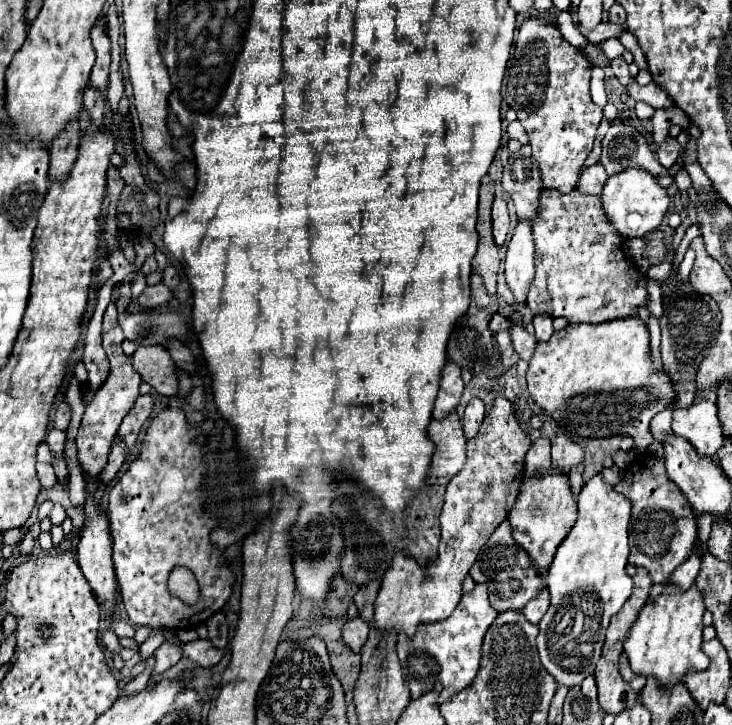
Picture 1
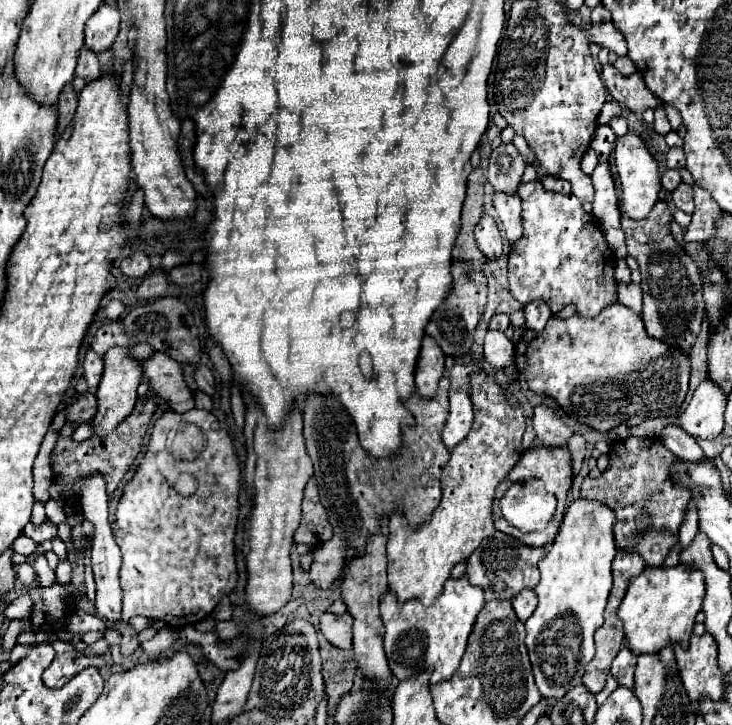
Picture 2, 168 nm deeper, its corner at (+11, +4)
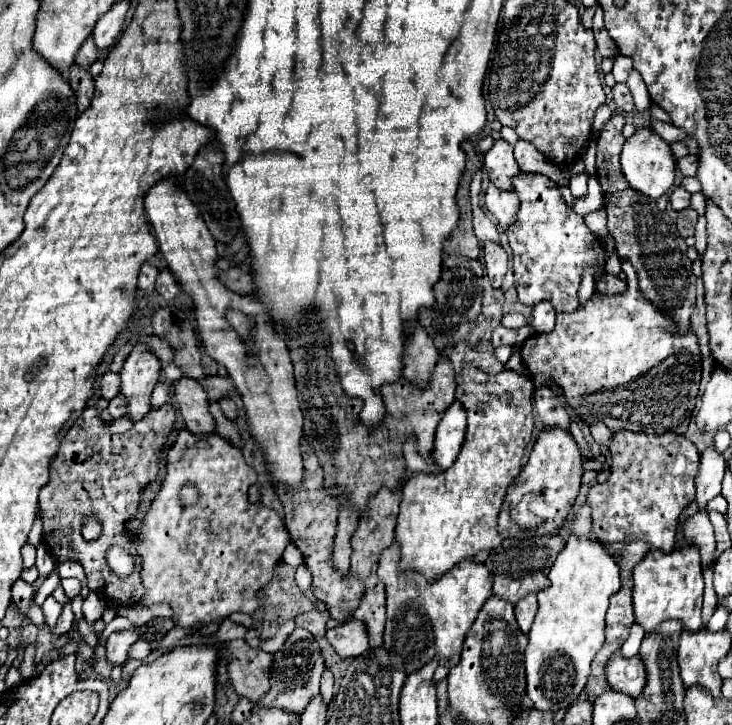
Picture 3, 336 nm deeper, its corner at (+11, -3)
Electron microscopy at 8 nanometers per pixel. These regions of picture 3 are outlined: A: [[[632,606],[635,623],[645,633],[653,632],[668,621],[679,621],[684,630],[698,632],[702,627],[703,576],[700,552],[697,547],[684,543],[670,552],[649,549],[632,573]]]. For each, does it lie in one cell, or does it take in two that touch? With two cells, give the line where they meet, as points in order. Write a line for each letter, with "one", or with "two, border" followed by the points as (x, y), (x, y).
A: one

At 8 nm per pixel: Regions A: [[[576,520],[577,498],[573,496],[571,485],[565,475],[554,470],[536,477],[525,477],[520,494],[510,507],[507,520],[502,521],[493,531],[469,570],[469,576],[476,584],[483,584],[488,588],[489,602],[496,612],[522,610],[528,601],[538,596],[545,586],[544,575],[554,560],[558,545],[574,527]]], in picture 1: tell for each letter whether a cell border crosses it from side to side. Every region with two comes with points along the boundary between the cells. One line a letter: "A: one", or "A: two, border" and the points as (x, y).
A: two, border (507, 519), (513, 540), (529, 556), (529, 560), (535, 570), (543, 576)

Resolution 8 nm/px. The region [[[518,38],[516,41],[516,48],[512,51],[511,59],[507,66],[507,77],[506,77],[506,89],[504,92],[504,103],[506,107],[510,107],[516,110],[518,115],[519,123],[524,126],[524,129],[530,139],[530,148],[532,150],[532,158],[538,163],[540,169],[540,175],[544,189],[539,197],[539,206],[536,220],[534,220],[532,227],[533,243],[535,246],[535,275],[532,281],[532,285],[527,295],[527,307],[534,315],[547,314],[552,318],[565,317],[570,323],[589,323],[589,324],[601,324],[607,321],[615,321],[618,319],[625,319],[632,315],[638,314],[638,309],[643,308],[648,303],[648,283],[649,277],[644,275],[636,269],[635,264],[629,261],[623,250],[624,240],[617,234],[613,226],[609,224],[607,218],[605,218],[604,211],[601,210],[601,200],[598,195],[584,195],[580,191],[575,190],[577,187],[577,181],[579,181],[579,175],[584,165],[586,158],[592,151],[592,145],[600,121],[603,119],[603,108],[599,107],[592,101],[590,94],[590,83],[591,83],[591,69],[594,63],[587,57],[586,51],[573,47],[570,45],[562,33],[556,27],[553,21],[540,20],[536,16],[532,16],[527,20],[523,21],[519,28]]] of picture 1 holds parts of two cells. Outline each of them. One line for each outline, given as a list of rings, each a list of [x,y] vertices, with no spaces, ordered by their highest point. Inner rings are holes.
[[[532,16],[523,21],[519,30],[516,48],[507,66],[504,103],[506,107],[511,106],[516,110],[519,123],[524,126],[544,188],[570,193],[577,187],[582,166],[593,149],[596,129],[603,119],[603,108],[592,101],[590,94],[590,76],[594,63],[587,57],[586,51],[573,47],[562,37],[553,21]]]
[[[543,189],[539,197],[539,206],[536,220],[531,224],[533,233],[533,243],[535,246],[535,275],[532,285],[527,295],[527,307],[534,315],[547,314],[552,318],[565,317],[570,323],[601,324],[607,321],[625,319],[638,314],[638,309],[643,308],[648,303],[648,283],[649,277],[636,269],[635,264],[629,261],[623,250],[624,240],[617,234],[613,226],[605,218],[604,211],[601,210],[601,200],[598,195],[584,195],[578,190],[570,193],[560,193],[553,189]]]

